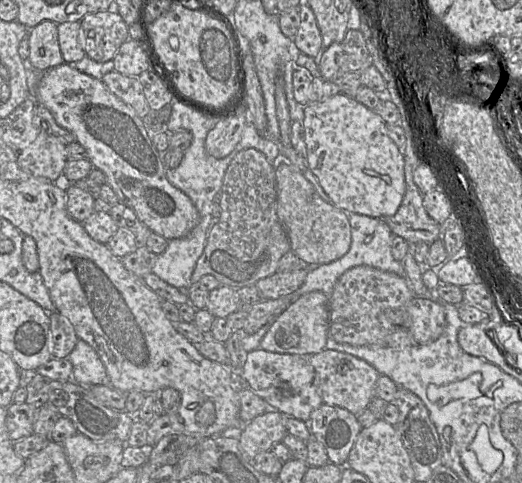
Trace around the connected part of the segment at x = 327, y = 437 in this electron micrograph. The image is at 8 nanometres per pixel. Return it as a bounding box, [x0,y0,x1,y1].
[308,403,362,466]

